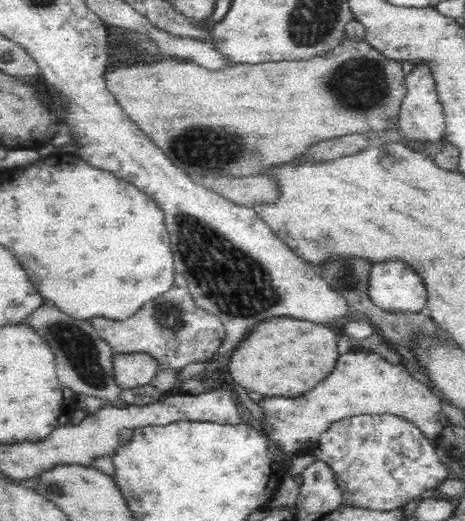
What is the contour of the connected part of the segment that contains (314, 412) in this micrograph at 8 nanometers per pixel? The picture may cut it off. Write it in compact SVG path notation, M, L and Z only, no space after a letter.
M372 352L345 353L330 375L312 391L296 396L266 397L262 407L266 415L264 433L289 458L298 451L310 452L334 422L354 415L399 415L415 423L431 441L449 424L440 408L440 399L424 383L416 380L402 363L392 364Z

